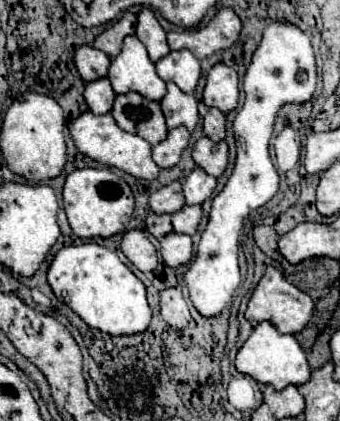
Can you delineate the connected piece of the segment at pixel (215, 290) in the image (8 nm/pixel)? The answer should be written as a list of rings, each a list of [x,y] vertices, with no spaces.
[[[274,21],[266,27],[262,43],[254,51],[252,65],[244,77],[246,101],[234,119],[236,137],[236,167],[228,177],[226,187],[214,197],[208,225],[200,237],[198,253],[194,263],[184,275],[184,283],[190,289],[190,299],[200,315],[216,317],[224,311],[226,303],[232,299],[240,285],[238,267],[238,239],[244,219],[256,207],[266,205],[278,193],[278,173],[272,165],[268,143],[274,131],[276,113],[290,103],[306,103],[312,99],[316,89],[316,61],[310,45],[310,37],[302,33],[296,25]]]

